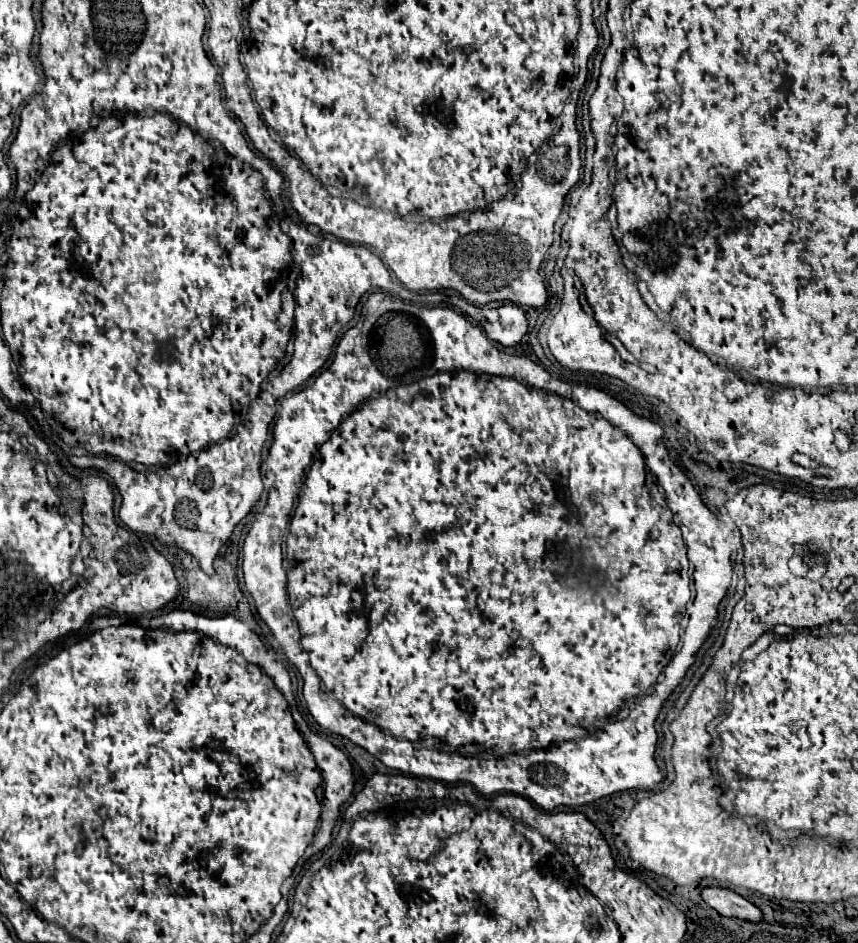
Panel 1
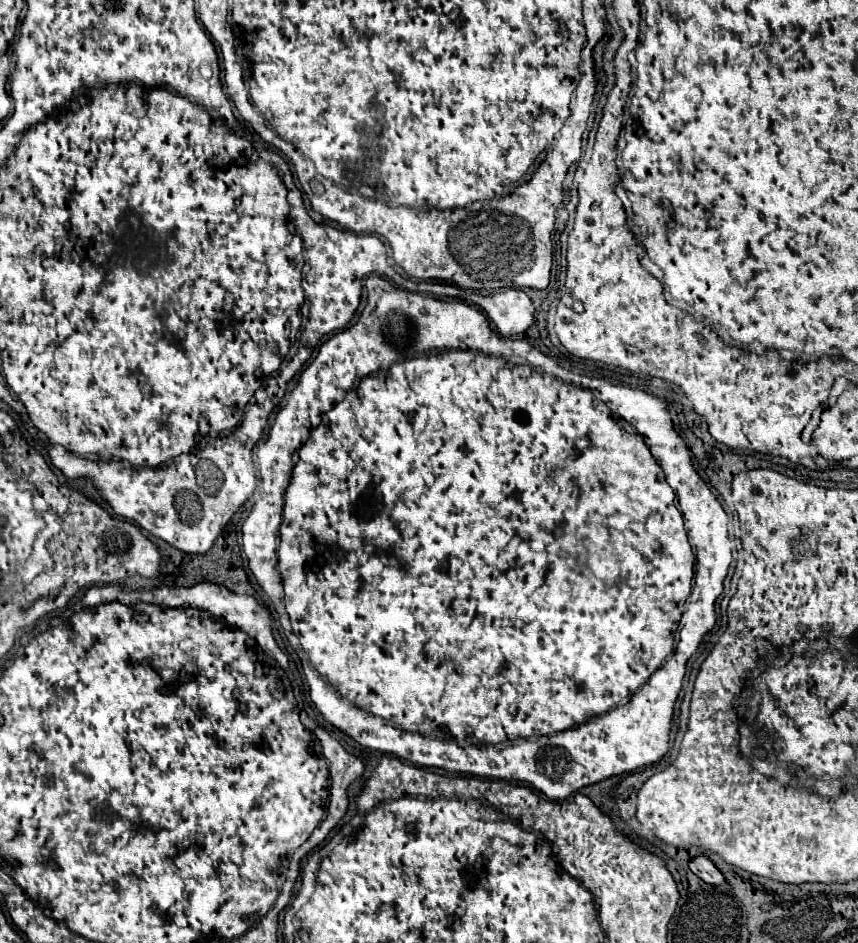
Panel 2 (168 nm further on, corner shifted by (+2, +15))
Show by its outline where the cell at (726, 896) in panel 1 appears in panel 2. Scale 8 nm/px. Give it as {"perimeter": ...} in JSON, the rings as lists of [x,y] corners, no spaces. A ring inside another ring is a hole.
{"perimeter":[[[695,856],[689,860],[689,868],[693,874],[697,874],[707,884],[723,884],[723,874],[715,868],[715,864],[707,856]]]}

